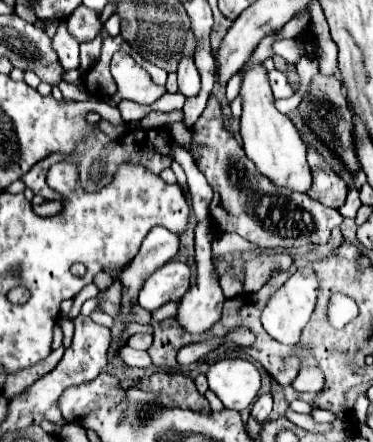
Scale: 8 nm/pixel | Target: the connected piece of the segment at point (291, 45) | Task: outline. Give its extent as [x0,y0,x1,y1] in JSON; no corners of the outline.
[272,39,306,64]

